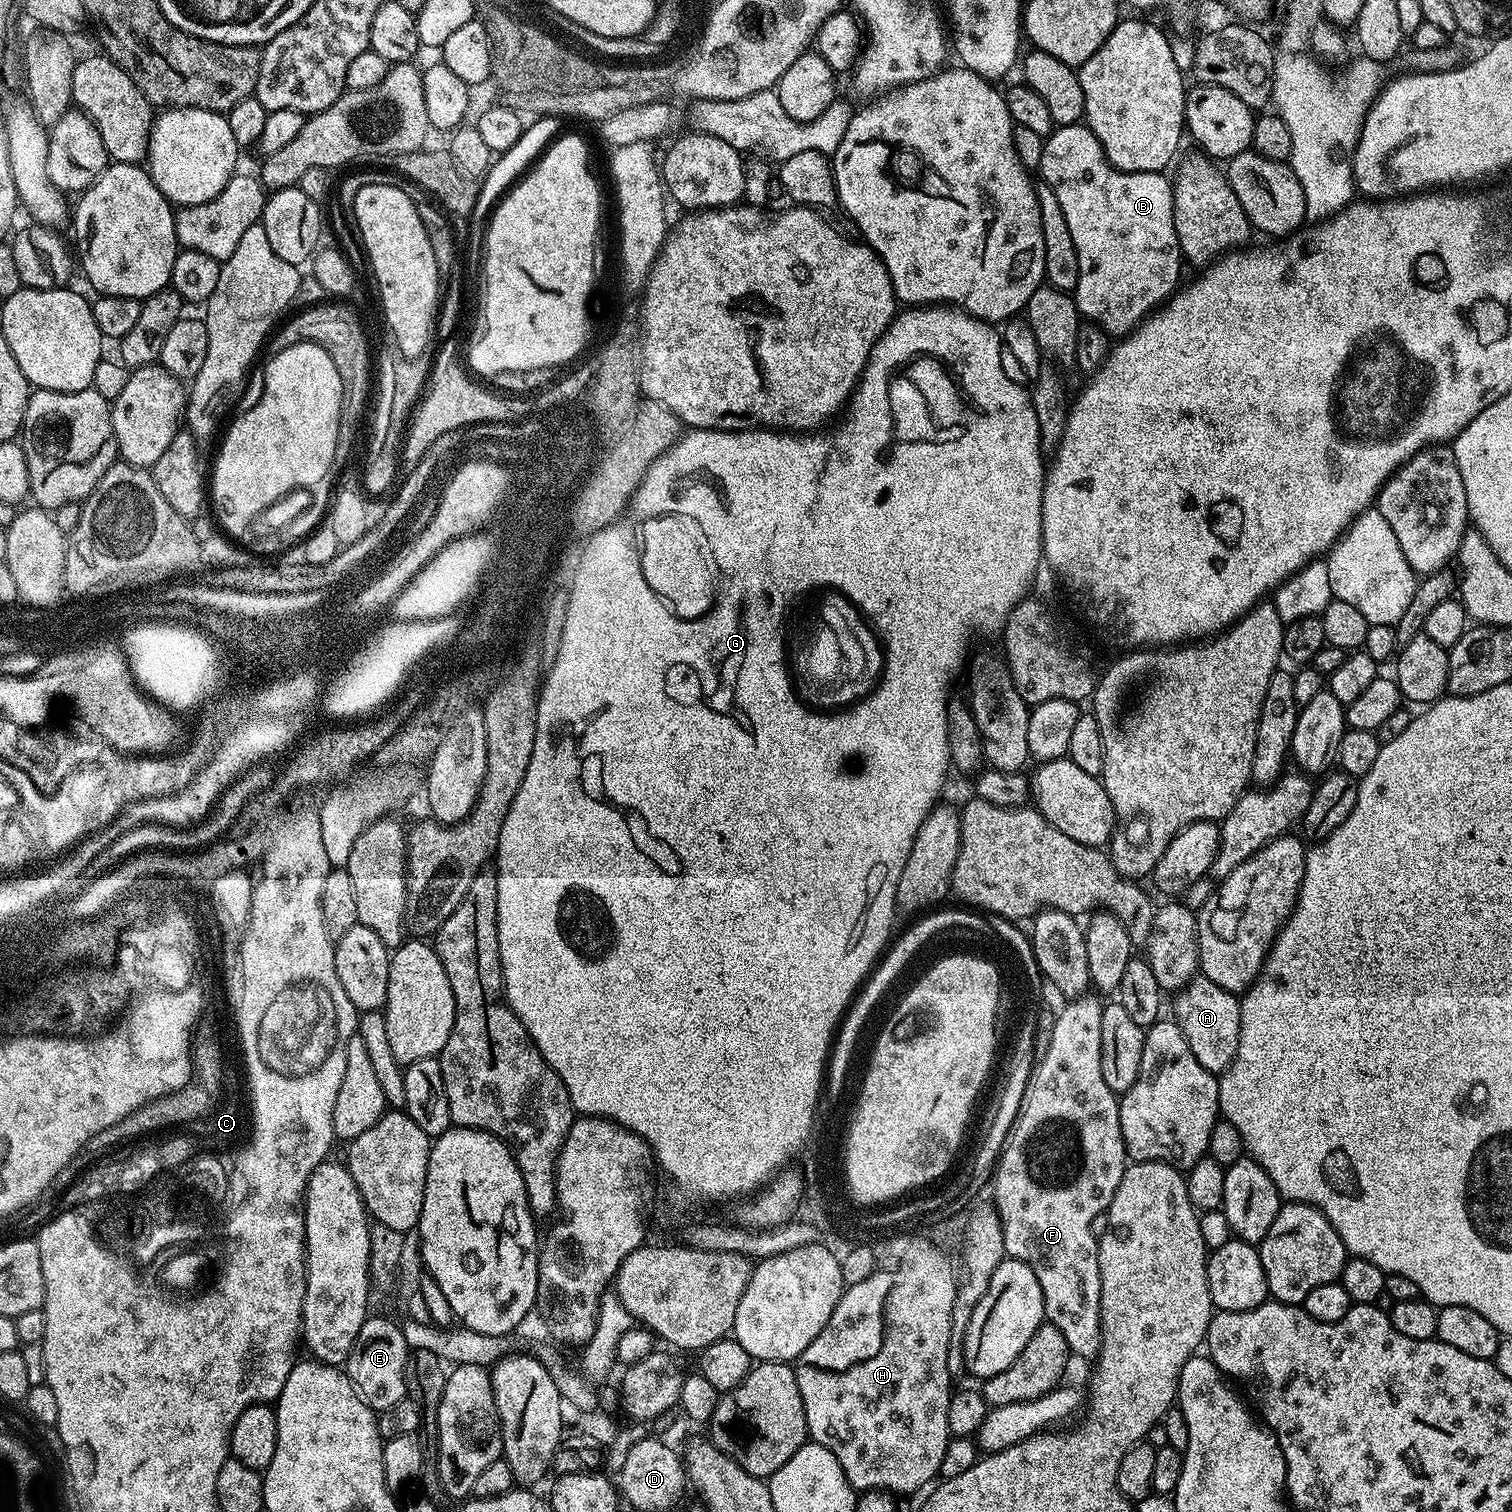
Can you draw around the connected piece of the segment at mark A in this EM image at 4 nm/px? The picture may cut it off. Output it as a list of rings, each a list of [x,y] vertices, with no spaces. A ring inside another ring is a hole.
[[[1202,974],[1193,976],[1192,981],[1179,992],[1175,993],[1174,1000],[1176,1005],[1173,1006],[1171,1015],[1176,1021],[1176,1025],[1182,1030],[1182,1038],[1186,1038],[1186,1043],[1190,1045],[1190,1050],[1206,1070],[1223,1074],[1232,1064],[1234,1054],[1238,1050],[1238,1034],[1240,1033],[1240,1002],[1237,993],[1222,990],[1210,978]]]

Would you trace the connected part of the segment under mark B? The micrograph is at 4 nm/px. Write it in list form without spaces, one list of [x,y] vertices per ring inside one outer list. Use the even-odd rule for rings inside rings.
[[[1083,123],[1066,124],[1057,127],[1052,135],[1044,141],[1042,150],[1042,162],[1038,169],[1039,179],[1054,190],[1054,198],[1058,198],[1058,206],[1062,206],[1062,214],[1066,214],[1066,226],[1070,226],[1070,238],[1074,238],[1074,250],[1078,250],[1078,286],[1074,293],[1076,309],[1080,311],[1085,321],[1097,324],[1112,338],[1123,338],[1135,330],[1137,324],[1160,307],[1173,292],[1177,291],[1181,283],[1180,268],[1182,257],[1180,255],[1180,243],[1178,234],[1174,230],[1174,210],[1172,209],[1173,181],[1167,180],[1164,172],[1121,172],[1120,169],[1110,163],[1098,138]]]

